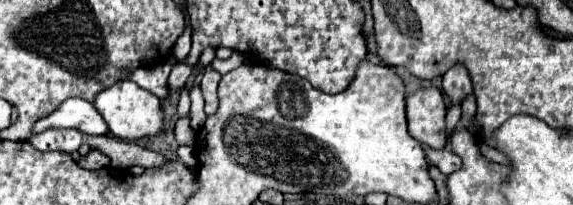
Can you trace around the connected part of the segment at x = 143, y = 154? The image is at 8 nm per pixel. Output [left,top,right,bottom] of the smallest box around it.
[91,135,165,169]

